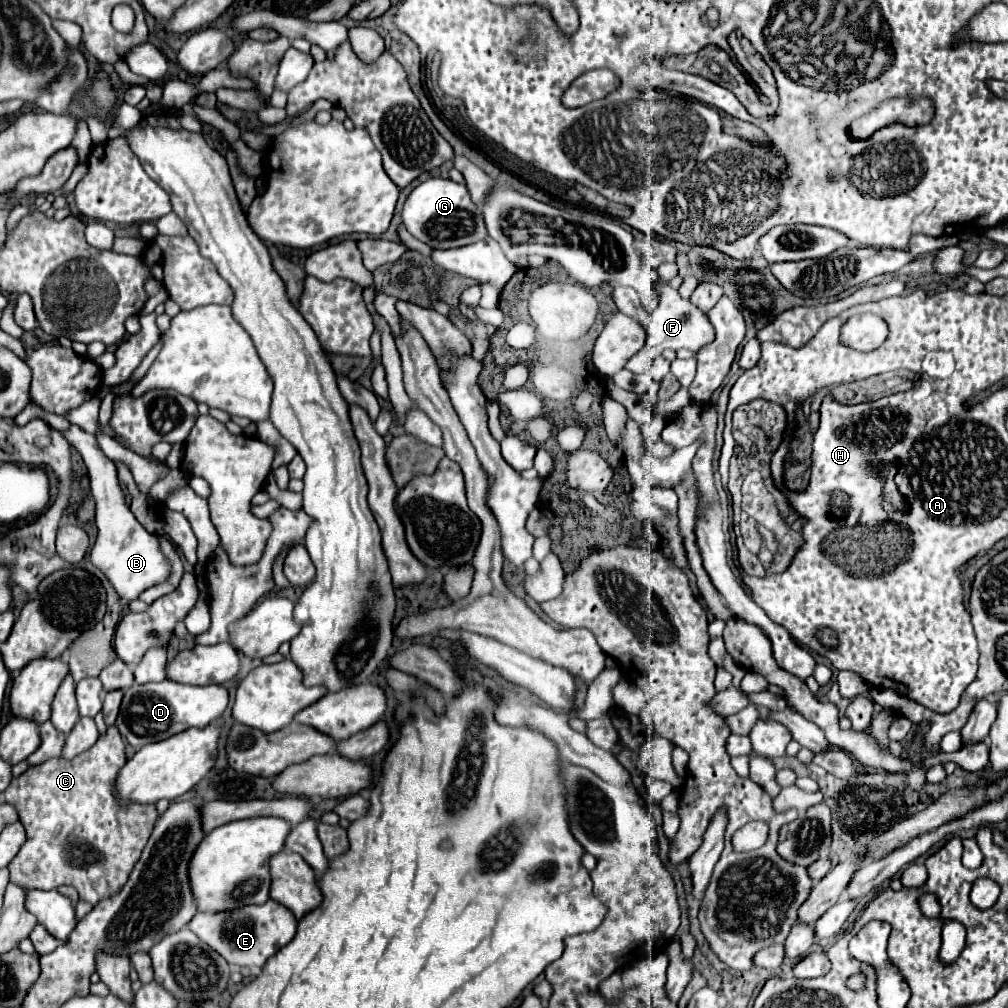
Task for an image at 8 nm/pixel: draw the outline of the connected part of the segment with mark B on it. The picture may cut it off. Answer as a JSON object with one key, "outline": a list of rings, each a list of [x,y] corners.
{"outline":[[[70,426],[70,430],[64,432],[64,436],[82,454],[82,460],[88,468],[92,494],[96,500],[98,538],[90,550],[90,560],[110,580],[110,584],[114,586],[120,600],[130,604],[146,588],[164,582],[170,576],[170,564],[160,550],[158,538],[154,534],[146,532],[146,528],[130,512],[130,508],[124,500],[124,492],[120,488],[116,464],[104,456],[104,452],[98,448],[94,436],[82,432],[78,426]]]}

